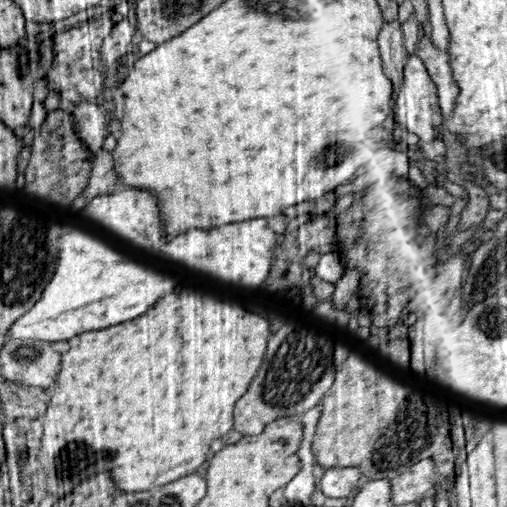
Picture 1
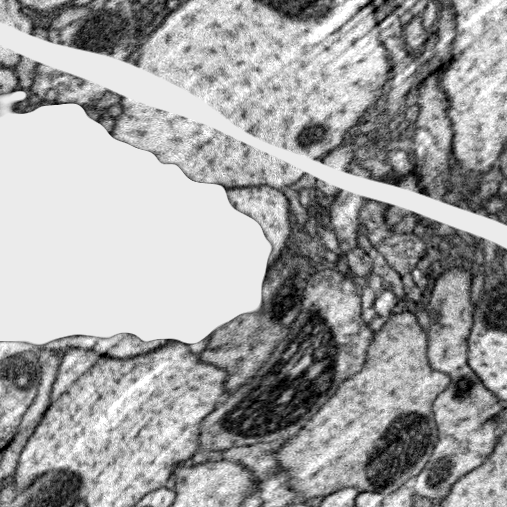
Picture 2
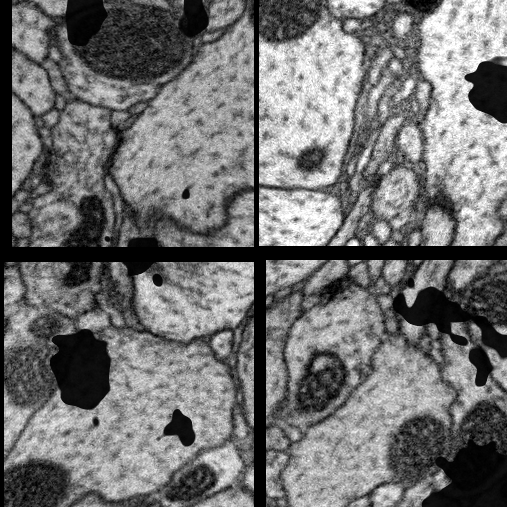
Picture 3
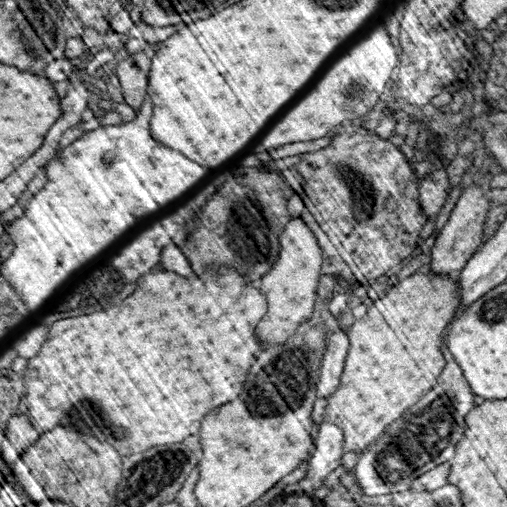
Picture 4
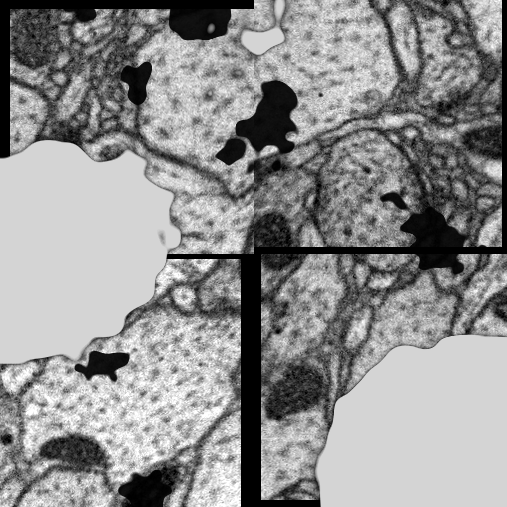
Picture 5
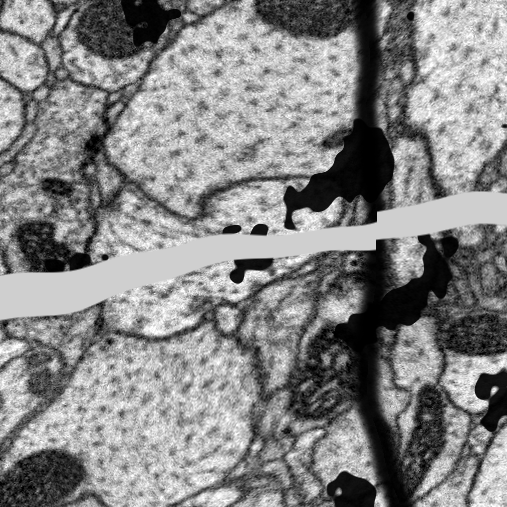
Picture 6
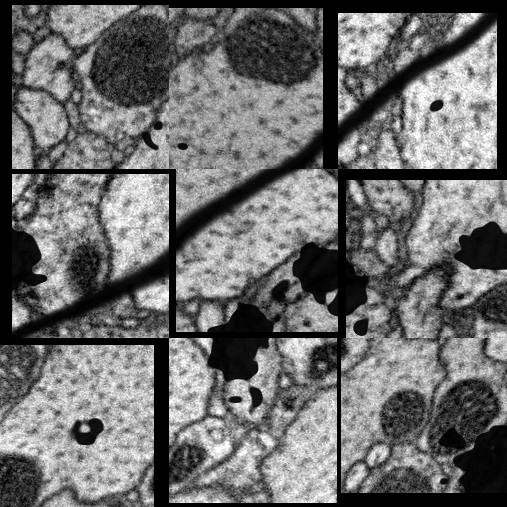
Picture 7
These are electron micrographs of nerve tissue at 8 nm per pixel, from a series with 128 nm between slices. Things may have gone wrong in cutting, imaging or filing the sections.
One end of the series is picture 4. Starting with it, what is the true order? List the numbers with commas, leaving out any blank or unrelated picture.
4, 5, 1, 2, 6, 3, 7

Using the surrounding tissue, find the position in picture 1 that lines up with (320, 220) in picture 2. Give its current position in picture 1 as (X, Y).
(327, 249)

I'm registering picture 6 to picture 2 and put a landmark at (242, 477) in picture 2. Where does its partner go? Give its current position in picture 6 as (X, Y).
(300, 470)

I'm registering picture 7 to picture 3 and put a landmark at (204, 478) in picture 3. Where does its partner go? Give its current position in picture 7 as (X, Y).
(186, 464)

